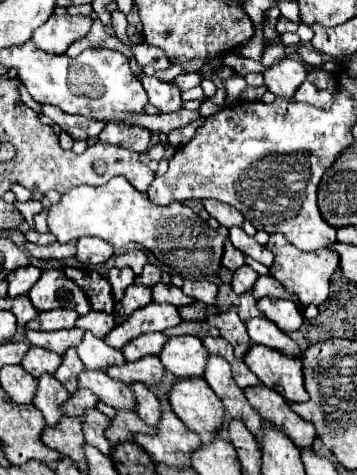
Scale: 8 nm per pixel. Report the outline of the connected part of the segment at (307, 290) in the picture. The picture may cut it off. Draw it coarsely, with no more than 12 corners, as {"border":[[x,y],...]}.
{"border":[[270,235],[272,277],[302,305],[328,301],[338,253],[300,251]]}

